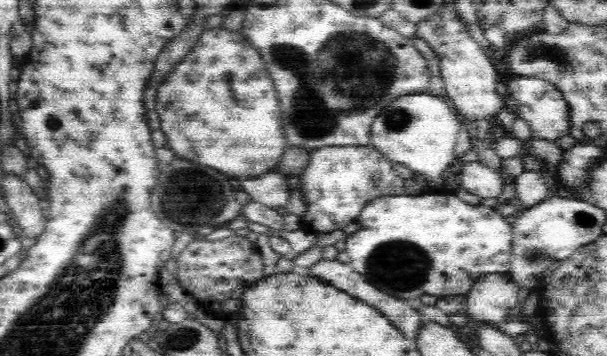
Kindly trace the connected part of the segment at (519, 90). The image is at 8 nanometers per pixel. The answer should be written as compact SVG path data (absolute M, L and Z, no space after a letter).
M517 75L508 84L511 98L519 103L517 114L526 120L530 126L533 139L556 141L562 136L569 135L570 110L561 91L550 82L541 78Z

